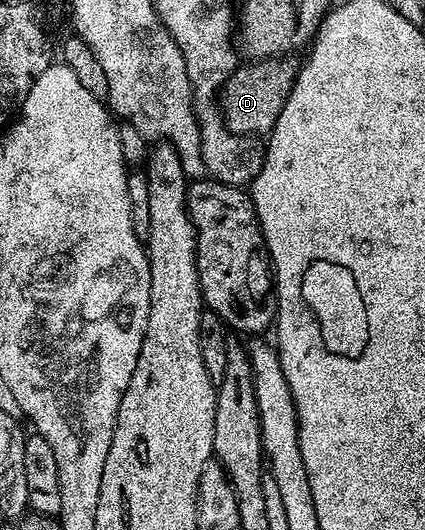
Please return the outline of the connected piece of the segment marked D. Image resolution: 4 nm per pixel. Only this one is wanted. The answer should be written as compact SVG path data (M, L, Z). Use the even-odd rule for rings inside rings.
M284 55L282 57L269 57L267 58L266 61L243 63L240 64L238 68L236 68L235 72L232 73L231 78L228 79L228 81L223 84L223 88L220 89L217 94L217 104L220 113L222 113L223 115L223 122L225 122L227 128L230 129L231 132L236 133L237 135L241 135L242 137L254 137L254 138L258 138L260 136L259 133L263 133L262 135L270 134L271 128L273 128L277 123L277 115L281 115L281 107L285 107L285 99L289 99L289 91L291 90L291 88L293 87L293 83L295 82L297 65L294 65L294 63L291 62L291 60L292 58L287 55Z

